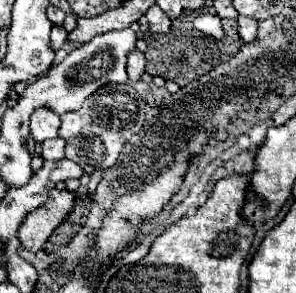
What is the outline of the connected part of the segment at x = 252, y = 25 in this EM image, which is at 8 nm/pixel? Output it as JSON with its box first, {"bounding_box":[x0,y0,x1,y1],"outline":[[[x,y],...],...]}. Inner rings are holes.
{"bounding_box":[238,16,258,42],"outline":[[[238,16],[238,32],[244,42],[256,40],[256,30],[258,30],[258,20],[250,16]]]}

